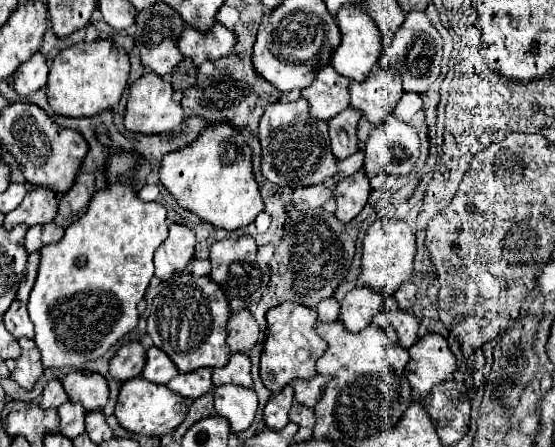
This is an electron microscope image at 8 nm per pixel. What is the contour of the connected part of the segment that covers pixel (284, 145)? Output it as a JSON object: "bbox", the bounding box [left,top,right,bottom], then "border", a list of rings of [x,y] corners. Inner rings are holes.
{"bbox":[258,99,338,189],"border":[[[304,99],[270,103],[260,119],[258,137],[262,145],[262,175],[280,187],[296,189],[300,185],[318,185],[324,183],[324,179],[338,175],[336,157],[330,149],[328,125],[326,121],[310,117]]]}

